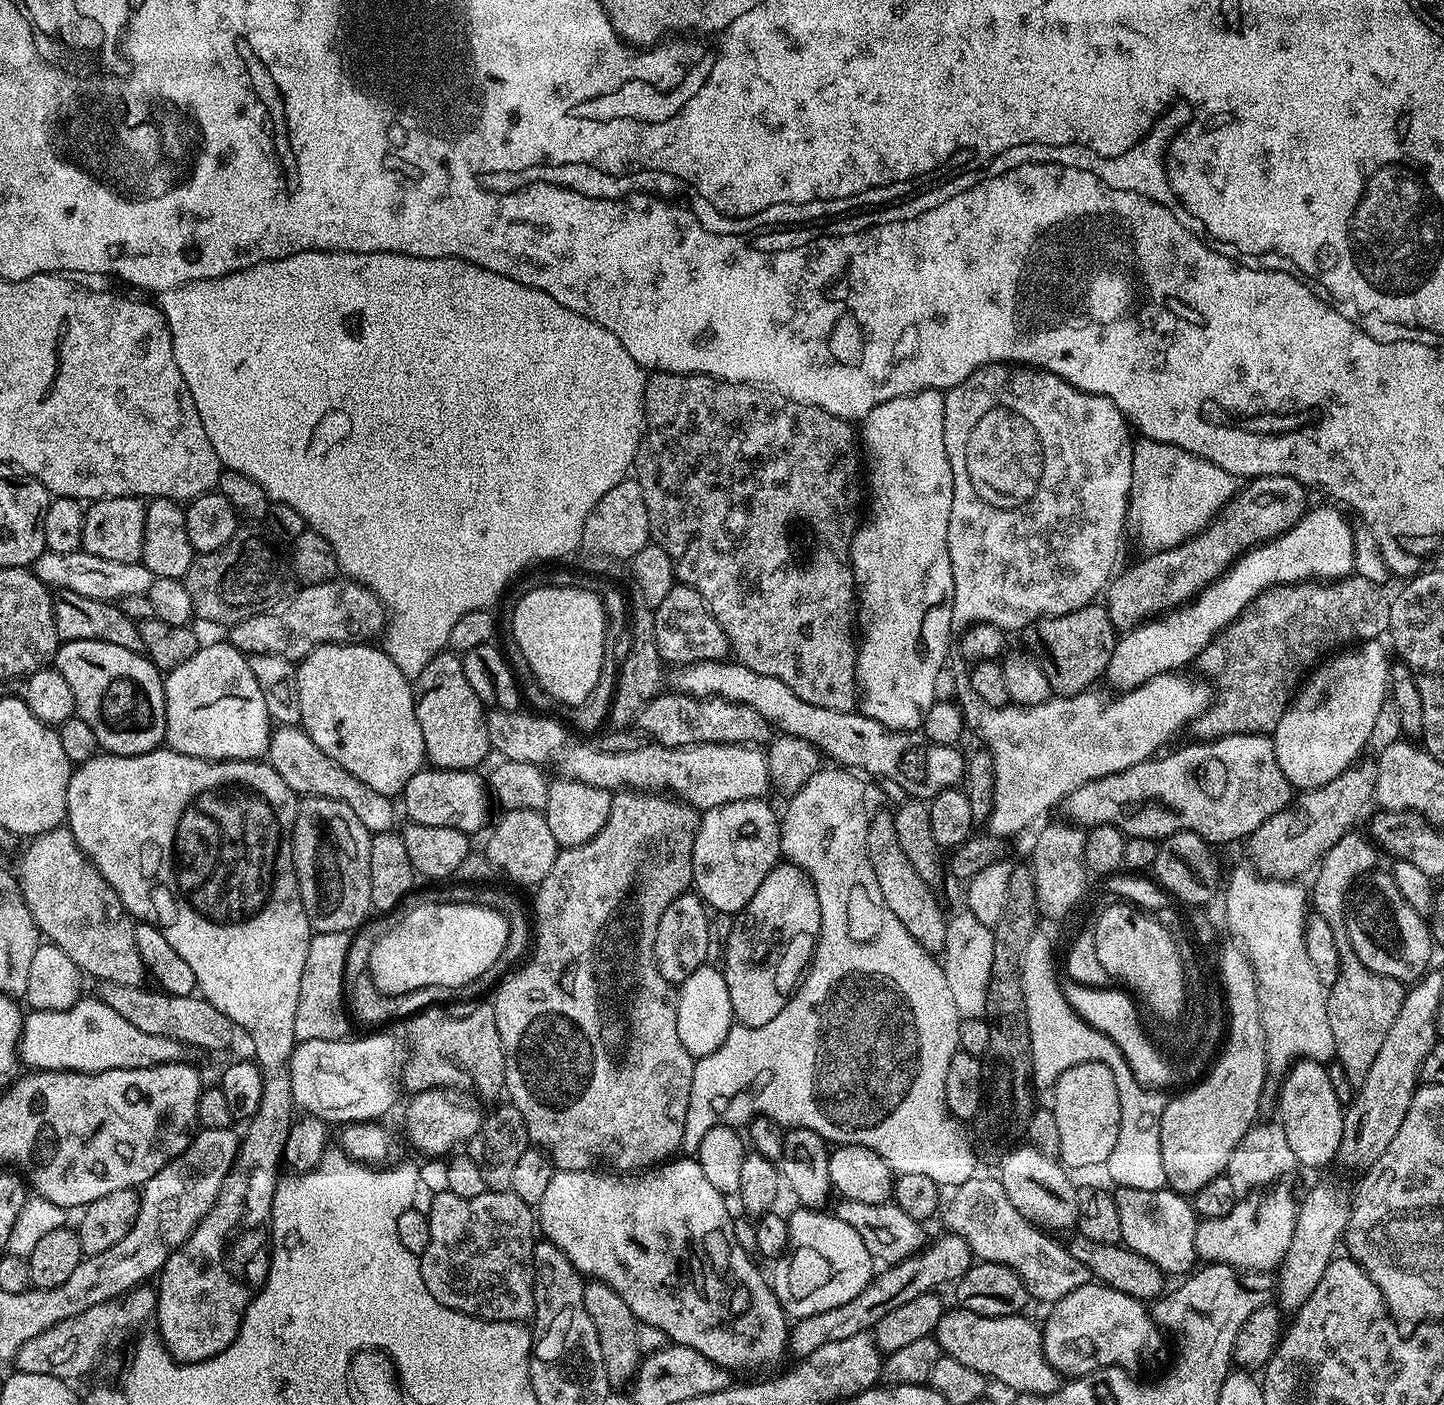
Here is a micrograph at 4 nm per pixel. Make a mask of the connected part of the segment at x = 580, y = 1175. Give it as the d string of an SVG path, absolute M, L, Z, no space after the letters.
M680 1158L669 1159L667 1162L661 1163L651 1170L641 1171L639 1174L601 1174L596 1170L590 1172L553 1171L550 1186L546 1186L546 1194L542 1194L538 1205L539 1231L542 1233L543 1239L558 1246L558 1250L562 1250L566 1254L566 1258L570 1258L570 1262L579 1270L581 1277L601 1280L614 1290L618 1290L622 1302L626 1302L626 1306L630 1306L637 1321L641 1324L658 1326L658 1330L662 1330L668 1335L671 1343L690 1346L694 1350L698 1350L698 1354L710 1358L710 1362L729 1370L752 1368L755 1364L772 1364L775 1360L782 1359L788 1352L789 1317L786 1315L784 1307L778 1302L765 1273L763 1276L756 1269L756 1264L752 1261L753 1257L746 1250L742 1250L738 1244L738 1238L734 1234L734 1216L728 1213L728 1204L724 1201L727 1200L725 1193L719 1192L706 1179L699 1159L676 1159Z

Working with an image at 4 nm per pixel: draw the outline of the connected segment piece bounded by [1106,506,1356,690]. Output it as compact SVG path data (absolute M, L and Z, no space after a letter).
M1309 507L1304 517L1290 530L1286 530L1286 534L1243 552L1223 576L1203 588L1194 600L1173 608L1171 612L1166 612L1162 616L1149 618L1141 622L1137 628L1131 628L1129 632L1123 633L1116 641L1106 673L1106 680L1116 687L1113 689L1137 688L1150 682L1150 678L1161 676L1163 672L1175 672L1183 669L1183 664L1191 665L1196 657L1202 654L1202 650L1206 650L1210 641L1219 636L1229 624L1234 623L1248 609L1249 604L1255 602L1268 588L1276 585L1303 584L1305 581L1338 581L1353 575L1356 566L1354 528L1353 525L1348 525L1347 518L1339 512L1341 509L1336 508Z

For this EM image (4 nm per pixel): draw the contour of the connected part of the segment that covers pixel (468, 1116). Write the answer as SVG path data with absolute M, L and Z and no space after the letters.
M427 1088L425 1092L411 1093L404 1108L404 1136L424 1156L447 1157L459 1146L467 1145L468 1140L478 1130L482 1119L481 1105L463 1100L461 1093L446 1088Z

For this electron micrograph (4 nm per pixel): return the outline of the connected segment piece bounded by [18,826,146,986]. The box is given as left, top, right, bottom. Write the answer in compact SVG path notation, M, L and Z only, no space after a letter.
M67 827L33 836L25 844L28 845L20 856L18 883L41 937L70 954L81 973L97 976L97 981L143 985L146 973L138 954L133 917L128 915L106 878L102 878L100 871L76 845Z

